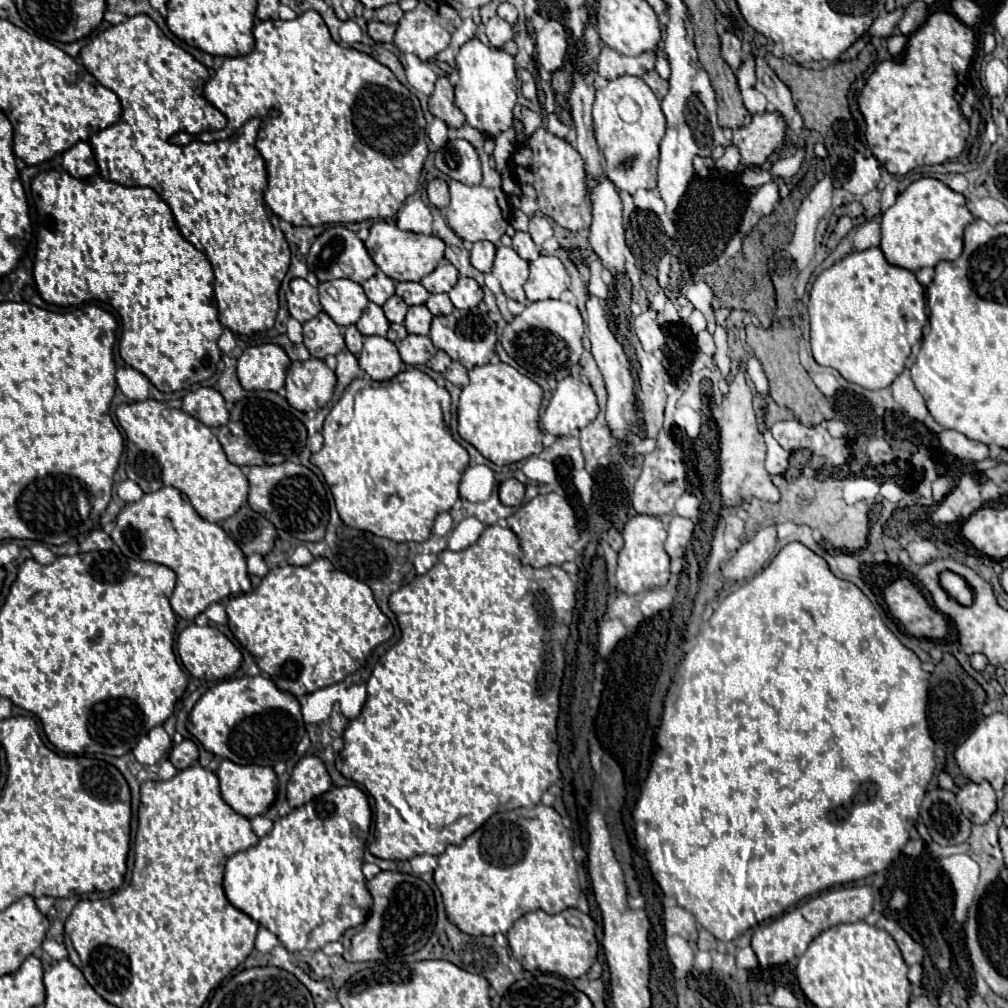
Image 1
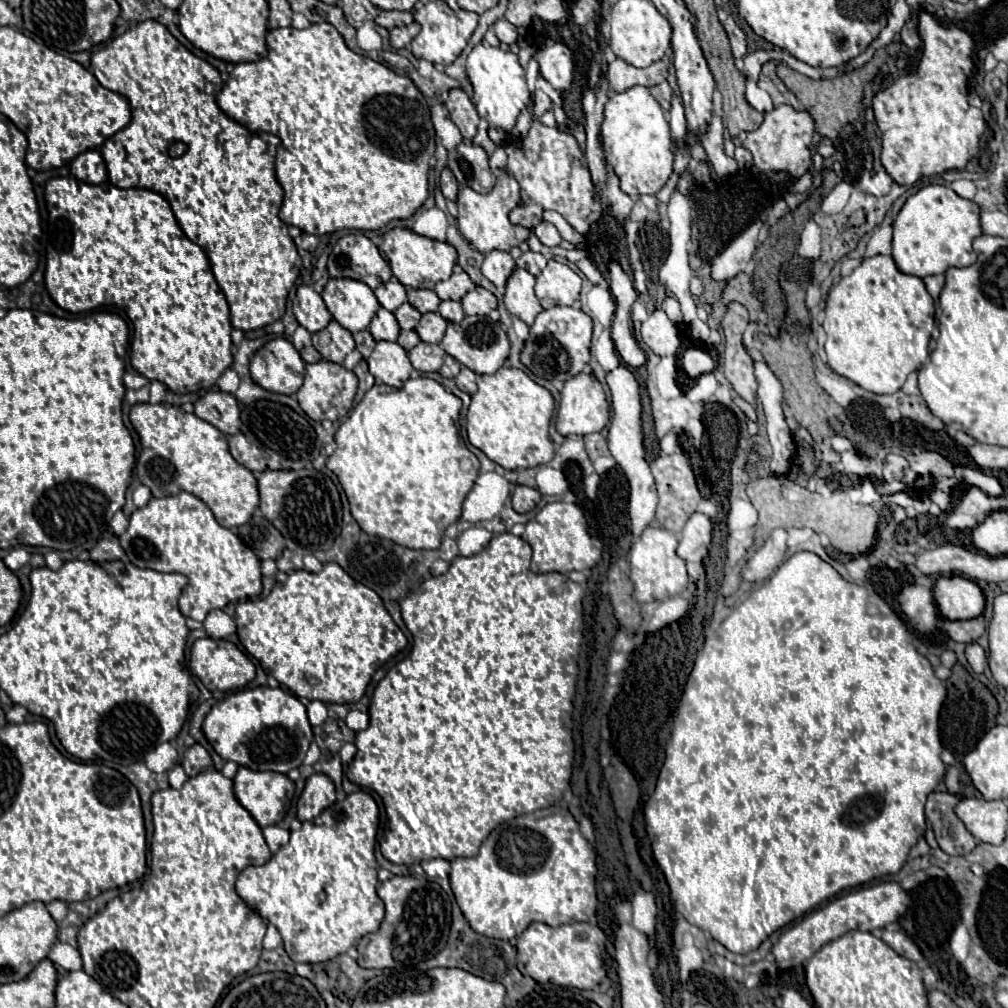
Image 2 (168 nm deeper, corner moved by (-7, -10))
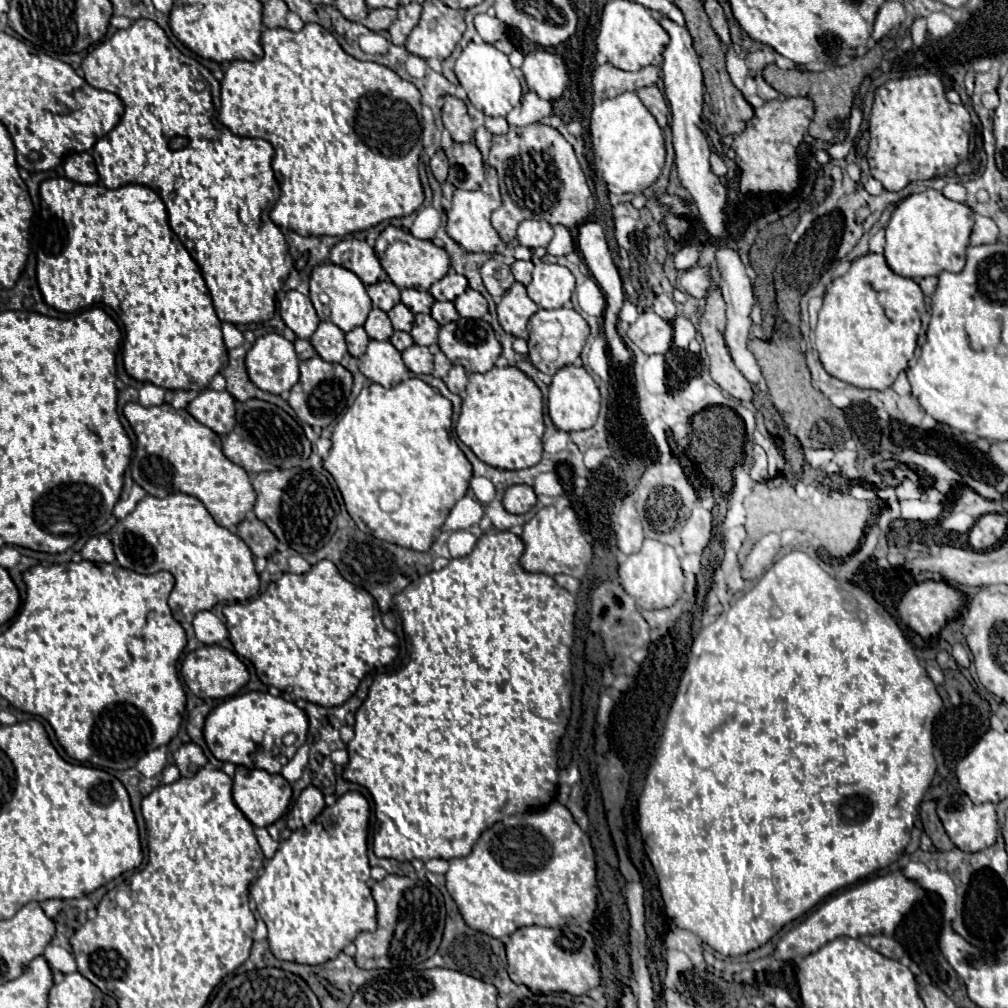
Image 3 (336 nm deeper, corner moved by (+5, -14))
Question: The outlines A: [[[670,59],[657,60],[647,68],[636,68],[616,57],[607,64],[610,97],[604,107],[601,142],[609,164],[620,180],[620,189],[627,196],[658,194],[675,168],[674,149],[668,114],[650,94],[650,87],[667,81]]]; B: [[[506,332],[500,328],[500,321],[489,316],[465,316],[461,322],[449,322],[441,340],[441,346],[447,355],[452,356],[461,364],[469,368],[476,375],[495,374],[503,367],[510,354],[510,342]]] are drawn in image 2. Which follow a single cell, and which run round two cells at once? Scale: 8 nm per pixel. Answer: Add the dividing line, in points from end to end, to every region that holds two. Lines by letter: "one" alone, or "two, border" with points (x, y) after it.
A: two, border (648, 89), (644, 85), (636, 84), (623, 91), (610, 94)
B: one

